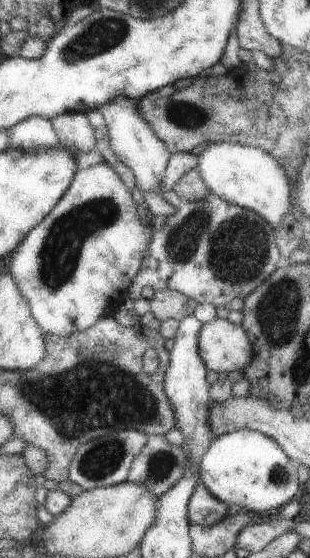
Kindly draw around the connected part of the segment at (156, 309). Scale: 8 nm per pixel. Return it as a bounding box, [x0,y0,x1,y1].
[150,288,197,321]

